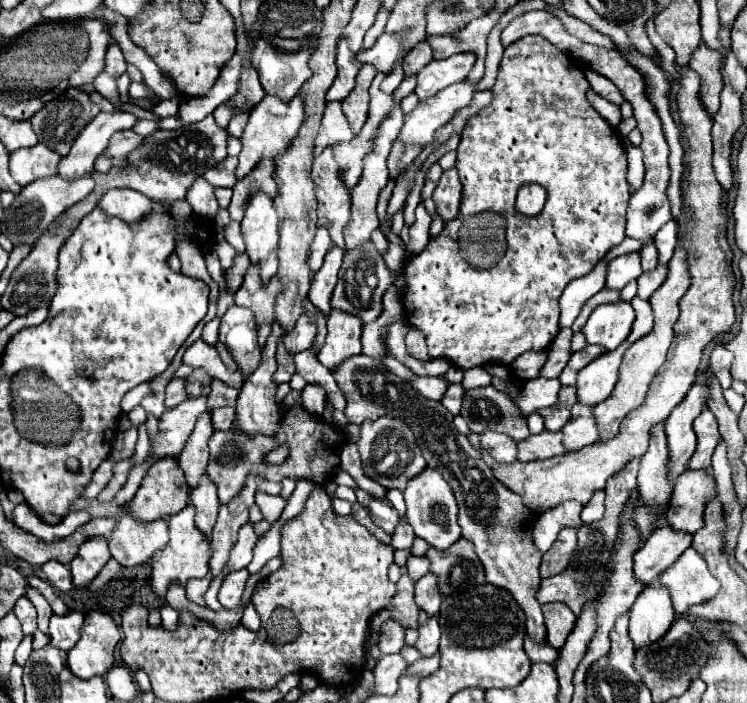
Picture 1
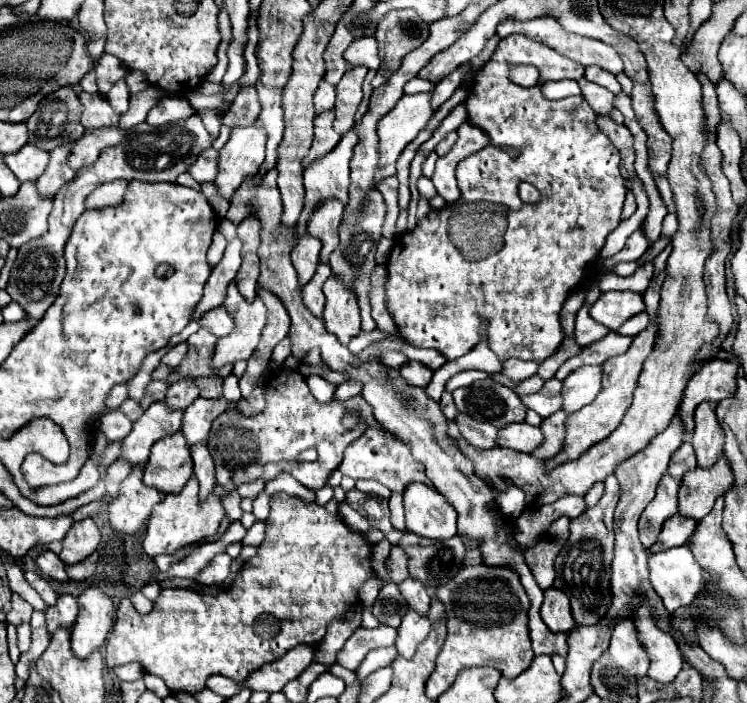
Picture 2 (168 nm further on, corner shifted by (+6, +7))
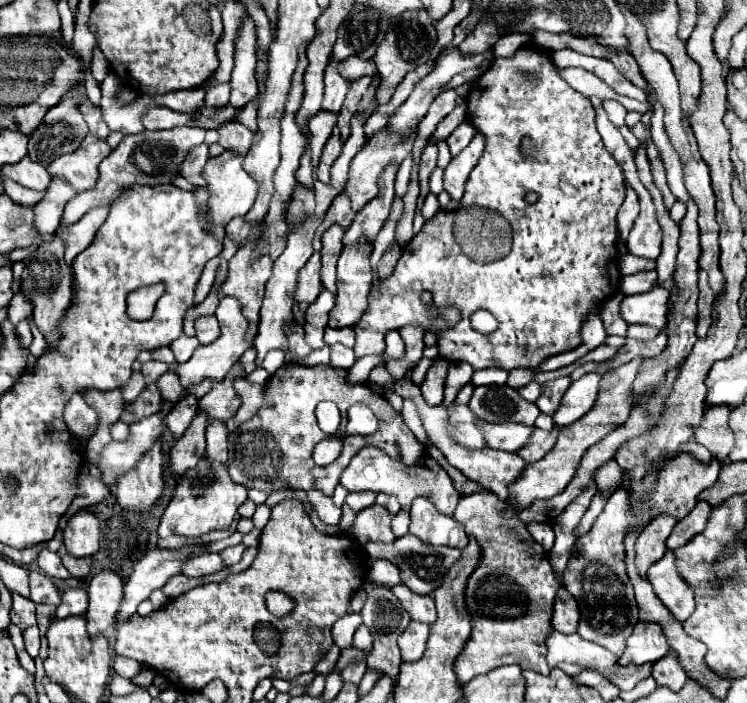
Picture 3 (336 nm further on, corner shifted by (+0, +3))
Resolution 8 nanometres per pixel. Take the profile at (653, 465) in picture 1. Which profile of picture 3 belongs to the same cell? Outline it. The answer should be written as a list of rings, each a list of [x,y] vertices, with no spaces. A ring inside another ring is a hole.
[[[661,513],[637,537],[637,545],[635,545],[635,553],[637,553],[635,565],[637,565],[641,577],[645,577],[649,565],[653,565],[655,561],[659,561],[665,555],[665,551],[667,551],[665,539],[669,537],[669,533],[675,527],[675,523],[677,521],[671,515]]]

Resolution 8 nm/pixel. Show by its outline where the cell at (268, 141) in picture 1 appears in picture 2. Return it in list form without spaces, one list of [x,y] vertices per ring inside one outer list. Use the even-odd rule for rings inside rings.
[[[257,121],[249,127],[237,127],[231,131],[231,139],[219,151],[219,173],[213,181],[219,195],[231,201],[231,195],[247,177],[257,175],[259,165],[265,159],[265,131]]]

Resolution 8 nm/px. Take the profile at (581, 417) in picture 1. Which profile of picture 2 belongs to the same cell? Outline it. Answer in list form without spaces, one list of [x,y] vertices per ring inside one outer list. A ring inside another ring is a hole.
[[[557,411],[557,413],[549,415],[547,419],[543,419],[543,423],[541,423],[543,443],[531,453],[533,457],[537,457],[537,459],[551,459],[551,457],[555,457],[559,453],[559,449],[563,447],[565,419],[567,419],[565,411]]]

